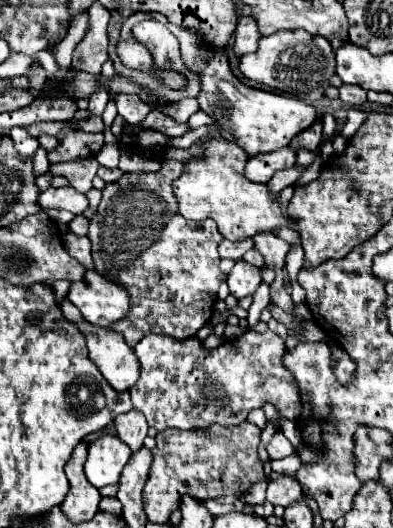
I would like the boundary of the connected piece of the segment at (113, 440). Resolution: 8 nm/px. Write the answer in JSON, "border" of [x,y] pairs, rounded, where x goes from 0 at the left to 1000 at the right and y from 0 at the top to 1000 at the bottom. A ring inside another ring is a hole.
{"border":[[[260,824],[224,843],[214,896],[224,911],[249,926],[270,919],[295,919],[331,866],[336,850],[316,835],[305,835],[295,824]]]}

